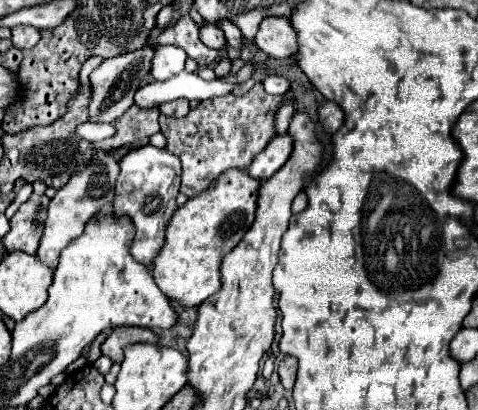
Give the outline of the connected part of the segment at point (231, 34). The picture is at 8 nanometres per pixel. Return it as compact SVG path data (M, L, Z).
M220 20L218 28L220 28L220 30L224 30L228 46L232 46L232 48L236 48L236 50L242 50L242 48L244 48L244 38L242 38L240 30L238 30L232 22L228 22L228 20Z

